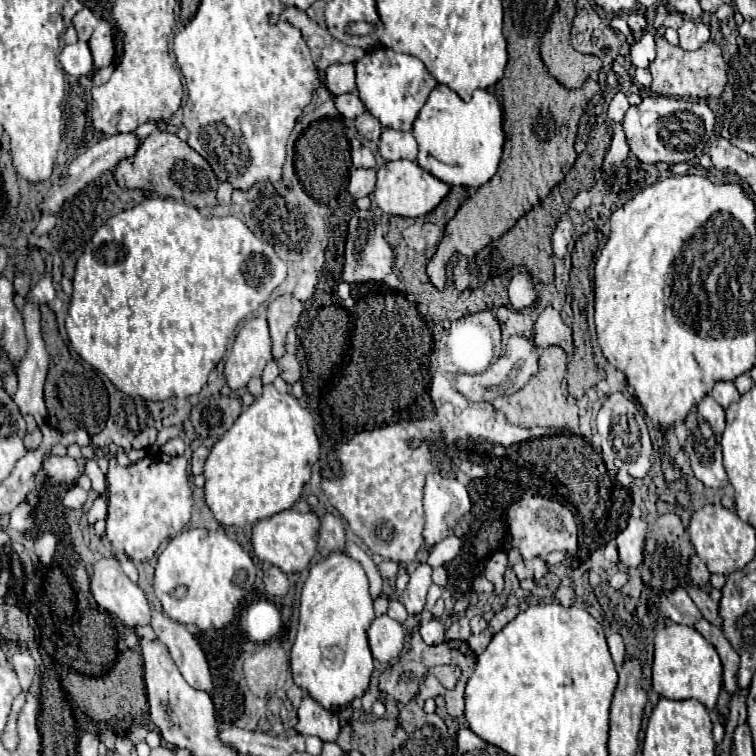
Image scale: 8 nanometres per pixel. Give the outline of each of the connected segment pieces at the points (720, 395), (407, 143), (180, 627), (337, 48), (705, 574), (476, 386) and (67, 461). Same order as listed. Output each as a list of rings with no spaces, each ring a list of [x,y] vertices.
[[[718,382],[712,390],[712,398],[722,406],[722,408],[728,408],[732,402],[738,402],[740,400],[740,394],[734,386],[734,382]]]
[[[384,128],[380,134],[378,152],[384,160],[400,160],[400,158],[416,160],[418,148],[416,148],[416,140],[410,132]]]
[[[152,608],[152,628],[158,640],[168,648],[172,660],[180,668],[186,682],[202,692],[212,692],[212,676],[208,660],[194,634],[188,632],[184,624],[170,620],[160,610]]]
[[[286,8],[286,12],[280,18],[288,20],[290,24],[294,24],[302,30],[302,36],[310,48],[312,60],[318,70],[326,70],[330,64],[336,64],[336,62],[340,62],[340,64],[356,62],[366,54],[362,48],[352,48],[352,46],[346,46],[346,44],[334,40],[328,34],[328,30],[324,30],[314,20],[310,20],[306,16],[306,12],[300,12],[296,8]]]
[[[696,554],[690,558],[690,580],[694,586],[700,586],[700,588],[706,588],[710,584],[710,572]]]
[[[510,336],[506,344],[506,352],[482,374],[460,374],[454,380],[454,388],[470,402],[492,402],[498,396],[508,396],[518,392],[534,374],[538,372],[538,352],[528,338]]]
[[[50,454],[44,460],[44,472],[50,480],[56,482],[76,482],[80,478],[80,470],[78,470],[78,462],[70,456],[54,456]]]

